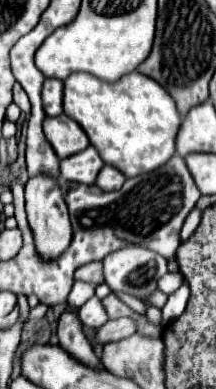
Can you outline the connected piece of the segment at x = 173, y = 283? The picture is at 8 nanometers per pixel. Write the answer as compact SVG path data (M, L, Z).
M167 275L167 277L161 277L161 279L158 281L158 287L159 288L165 288L165 291L169 291L169 293L173 293L173 291L177 291L179 289L179 281L181 277L179 275Z

